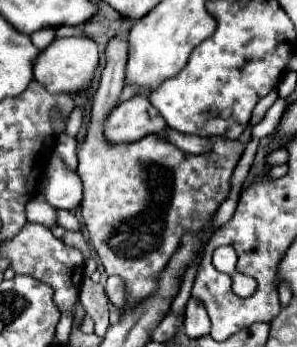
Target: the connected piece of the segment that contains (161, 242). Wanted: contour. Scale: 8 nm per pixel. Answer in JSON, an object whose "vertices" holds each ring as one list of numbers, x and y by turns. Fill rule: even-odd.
{"vertices":[[112,38,106,46,108,62,94,94,88,136,78,150,78,176,84,184,80,212,88,240,100,256,106,274,122,276,128,292,136,294,136,302,140,302,158,288,156,276,176,252,182,234,202,214,206,222,226,198,230,176,244,152,244,144,240,140,210,136,212,150,192,156,158,134,130,144,114,144,104,138,104,122,124,88,126,56,126,40]]}

